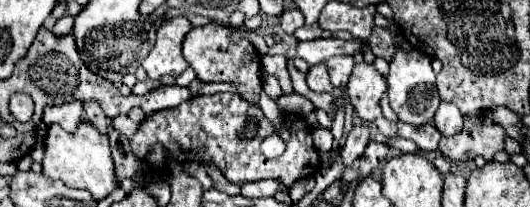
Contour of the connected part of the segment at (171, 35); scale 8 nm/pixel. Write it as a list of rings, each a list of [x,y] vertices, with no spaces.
[[[172,17],[162,21],[158,27],[156,45],[142,61],[142,67],[150,79],[158,81],[162,75],[178,77],[188,67],[188,61],[182,57],[182,41],[190,29],[192,23],[186,17]]]

